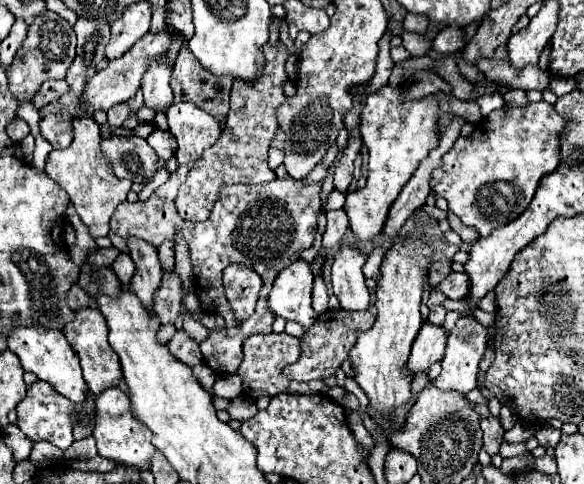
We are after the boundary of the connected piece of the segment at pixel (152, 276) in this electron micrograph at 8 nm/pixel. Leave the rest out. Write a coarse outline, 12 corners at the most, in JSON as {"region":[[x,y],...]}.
{"region":[[128,241],[136,277],[130,291],[154,315],[162,281],[158,251],[146,241]]}

